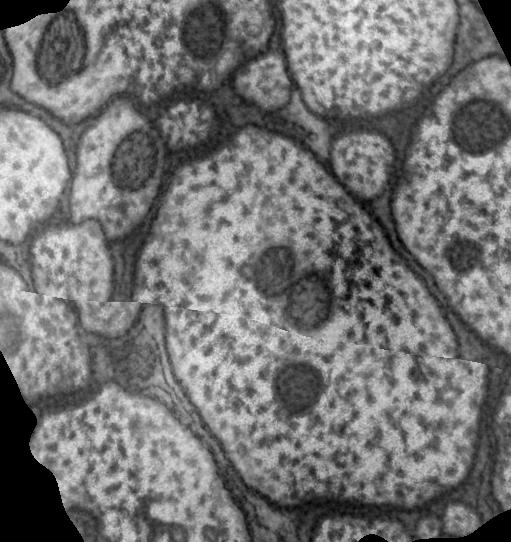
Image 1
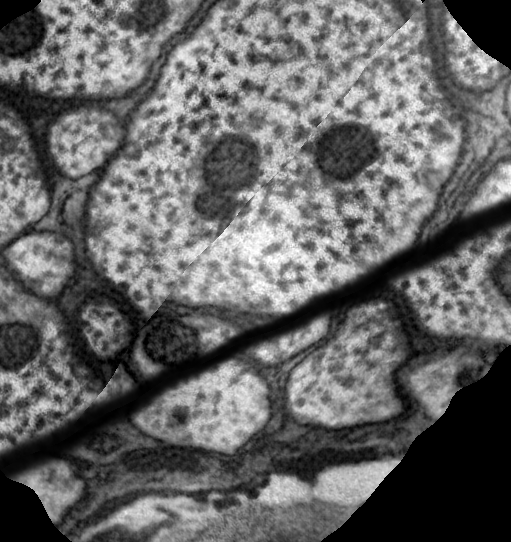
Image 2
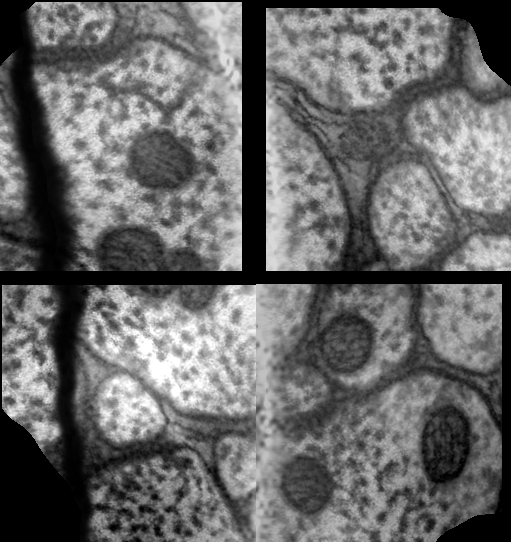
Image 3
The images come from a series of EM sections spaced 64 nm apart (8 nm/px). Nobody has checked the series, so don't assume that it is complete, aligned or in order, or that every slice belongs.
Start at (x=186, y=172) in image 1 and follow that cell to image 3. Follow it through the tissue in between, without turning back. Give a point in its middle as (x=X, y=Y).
(x=152, y=215)

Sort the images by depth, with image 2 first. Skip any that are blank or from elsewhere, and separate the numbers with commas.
2, 3, 1

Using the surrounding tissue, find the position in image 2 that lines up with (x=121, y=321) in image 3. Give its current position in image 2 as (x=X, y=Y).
(x=176, y=130)

